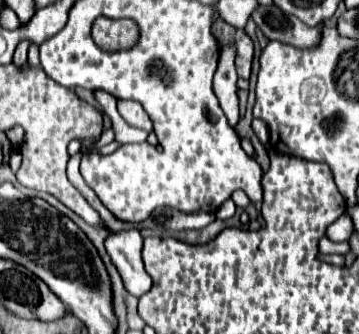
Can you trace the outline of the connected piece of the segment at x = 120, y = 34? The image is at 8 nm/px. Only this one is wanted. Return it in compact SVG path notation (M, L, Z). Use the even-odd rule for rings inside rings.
M98 17L92 27L92 38L106 51L131 49L135 41L139 41L137 23L131 19L109 19Z

